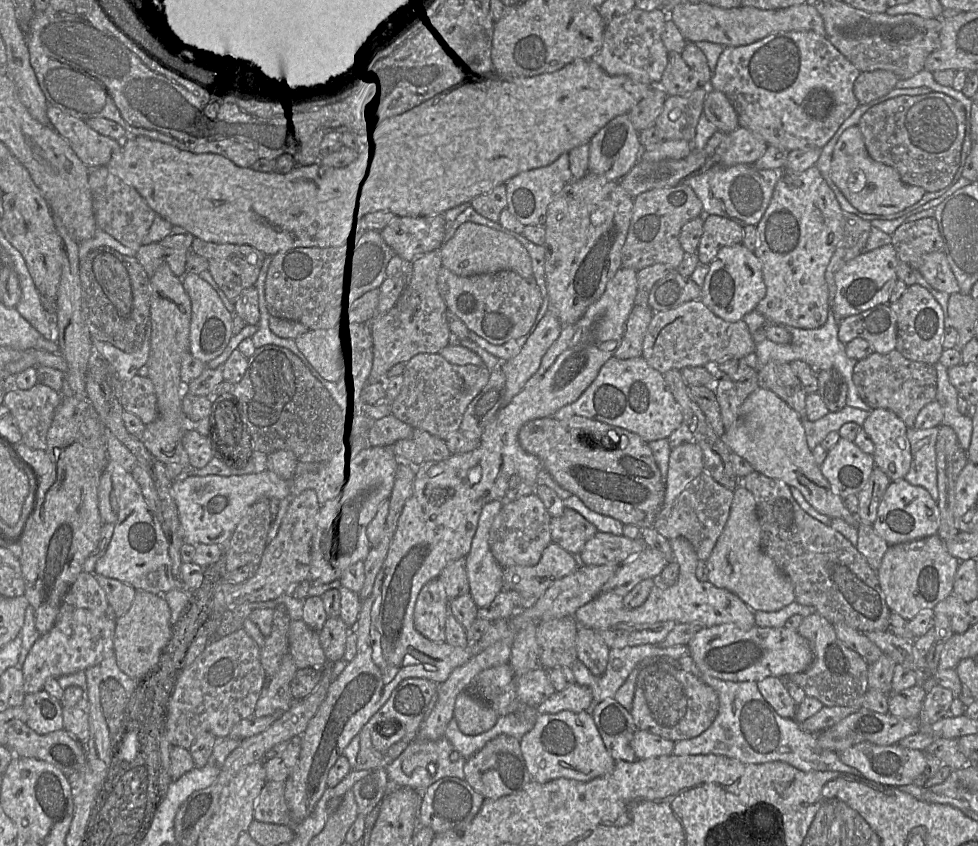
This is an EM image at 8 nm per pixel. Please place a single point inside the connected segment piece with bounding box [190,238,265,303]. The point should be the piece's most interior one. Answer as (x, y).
(233, 267)

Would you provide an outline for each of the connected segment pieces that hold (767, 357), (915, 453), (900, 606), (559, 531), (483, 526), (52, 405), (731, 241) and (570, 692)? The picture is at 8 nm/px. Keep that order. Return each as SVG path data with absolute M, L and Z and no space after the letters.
M829 311L825 324L816 329L801 329L791 326L784 326L791 334L791 342L788 344L777 344L768 338L756 344L754 353L745 356L746 364L757 371L764 365L771 361L781 363L791 363L795 360L801 360L807 363L814 372L820 370L835 369L841 373L845 379L848 392L847 392L847 405L864 411L870 411L870 407L861 399L857 392L857 388L853 382L853 369L856 365L856 360L847 356L845 351L845 344L838 338L838 325L831 311Z
M939 427L926 429L908 428L907 438L911 446L912 462L905 480L925 488L938 504L936 440Z
M938 534L889 545L877 570L877 577L891 612L909 621L922 610L933 610L939 602L953 593L959 563L960 560L947 551Z
M565 508L559 517L550 521L552 542L572 555L579 555L585 544L598 533L595 525L573 509Z
M494 500L482 508L478 528L466 557L470 594L478 608L489 606L503 590L503 567L494 558L489 546L489 532L503 503Z
M36 383L28 390L8 387L3 404L9 408L22 435L22 443L32 449L47 448L47 432L62 400L60 392Z
M704 215L703 234L696 251L699 262L709 265L722 247L741 244L743 236L742 224L723 216Z
M573 683L561 691L556 691L547 700L537 706L539 714L556 714L561 711L579 713L589 711L593 700L589 687Z

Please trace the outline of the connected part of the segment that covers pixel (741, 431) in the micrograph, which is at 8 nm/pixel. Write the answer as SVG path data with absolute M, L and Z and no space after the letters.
M759 387L752 392L740 406L737 419L725 430L722 439L733 453L747 460L756 472L797 488L813 508L830 519L840 518L857 527L857 516L848 510L844 499L822 475L808 447L801 417L771 390Z

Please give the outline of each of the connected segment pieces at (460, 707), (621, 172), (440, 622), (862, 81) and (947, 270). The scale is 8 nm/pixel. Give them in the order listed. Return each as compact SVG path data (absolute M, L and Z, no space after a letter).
M466 690L456 699L454 718L461 732L466 735L477 735L490 730L499 717L488 703Z
M629 114L615 117L589 142L588 172L619 181L640 160L643 147Z
M438 578L429 580L421 589L414 609L414 625L418 632L434 642L445 642L449 599Z
M874 70L861 72L854 82L854 94L858 102L867 104L896 88L899 78L891 71Z
M937 251L925 255L918 271L936 290L949 295L960 291L957 279L944 252Z

